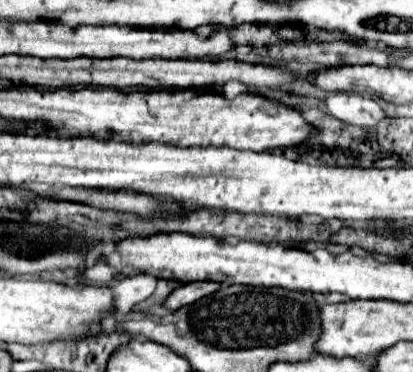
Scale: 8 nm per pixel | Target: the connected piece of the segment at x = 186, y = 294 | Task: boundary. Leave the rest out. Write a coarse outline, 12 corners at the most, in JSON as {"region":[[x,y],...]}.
{"region":[[189,282],[175,288],[163,302],[179,310],[217,290],[215,282]]}

